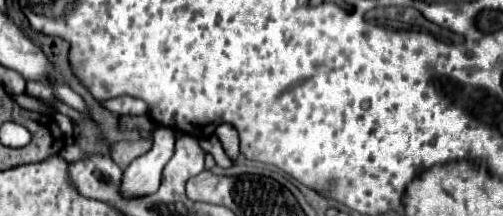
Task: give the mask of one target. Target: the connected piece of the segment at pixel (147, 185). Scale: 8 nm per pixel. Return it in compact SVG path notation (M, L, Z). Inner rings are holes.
M167 127L153 129L153 147L149 153L137 157L125 171L121 179L119 193L123 197L145 197L153 195L161 183L161 171L173 157L173 131Z

